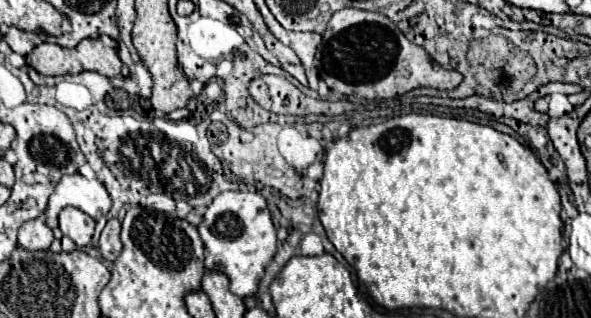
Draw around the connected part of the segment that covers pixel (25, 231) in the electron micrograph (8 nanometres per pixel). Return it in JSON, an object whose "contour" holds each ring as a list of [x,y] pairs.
{"contour":[[[40,218],[24,222],[18,230],[18,246],[26,248],[30,252],[48,250],[52,240],[54,240],[52,230],[48,230],[48,226],[44,226],[44,222]]]}

